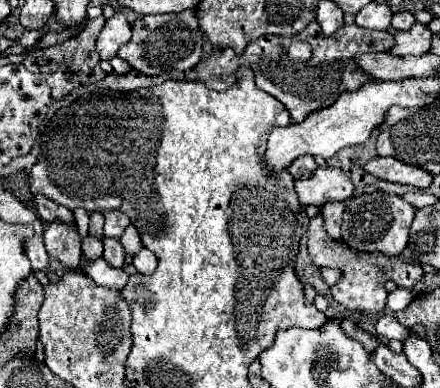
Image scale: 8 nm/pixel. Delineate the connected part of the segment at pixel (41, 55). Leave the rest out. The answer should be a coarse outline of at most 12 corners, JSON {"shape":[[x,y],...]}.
{"shape":[[105,18],[77,38],[33,50],[23,66],[55,98],[105,78],[95,40]]}

